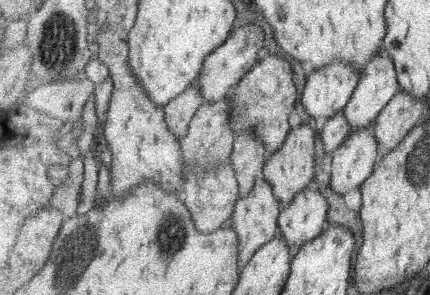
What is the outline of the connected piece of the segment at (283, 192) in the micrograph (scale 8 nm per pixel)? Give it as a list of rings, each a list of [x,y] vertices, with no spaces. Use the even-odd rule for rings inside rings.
[[[302,124],[295,130],[290,131],[290,136],[286,143],[273,154],[269,154],[266,159],[265,169],[262,175],[265,179],[272,182],[275,194],[283,202],[284,206],[293,202],[295,195],[311,186],[315,178],[315,167],[318,160],[315,160],[315,150],[317,150],[317,130],[313,126]]]

